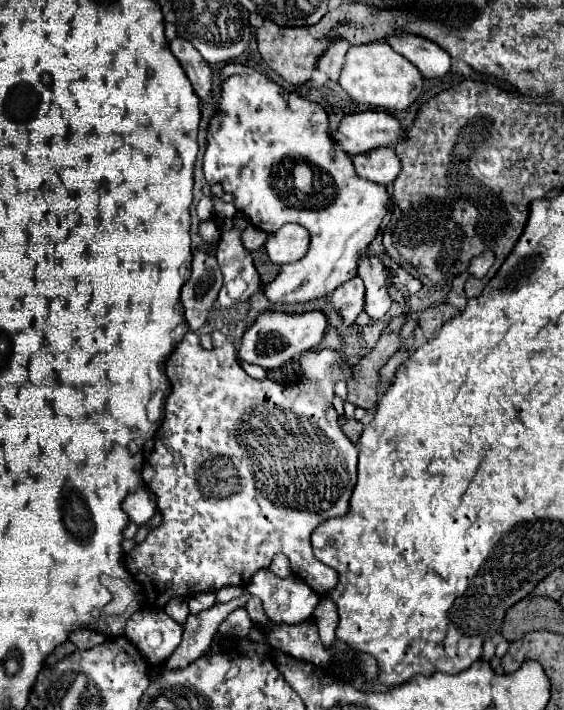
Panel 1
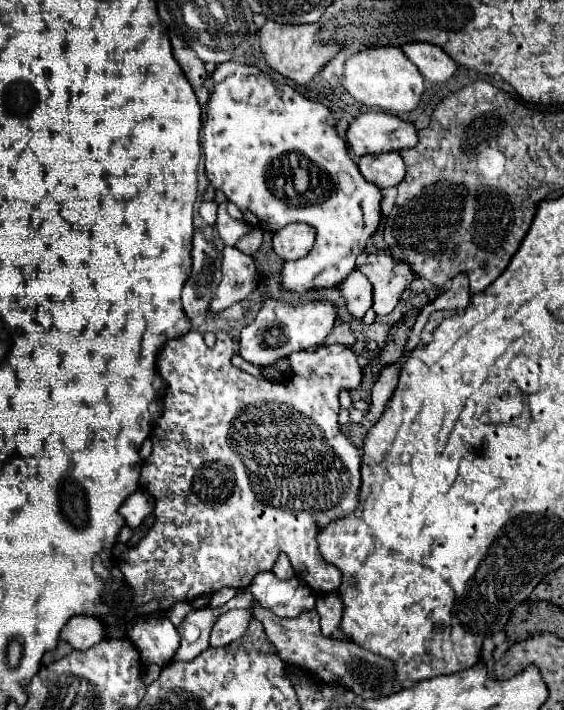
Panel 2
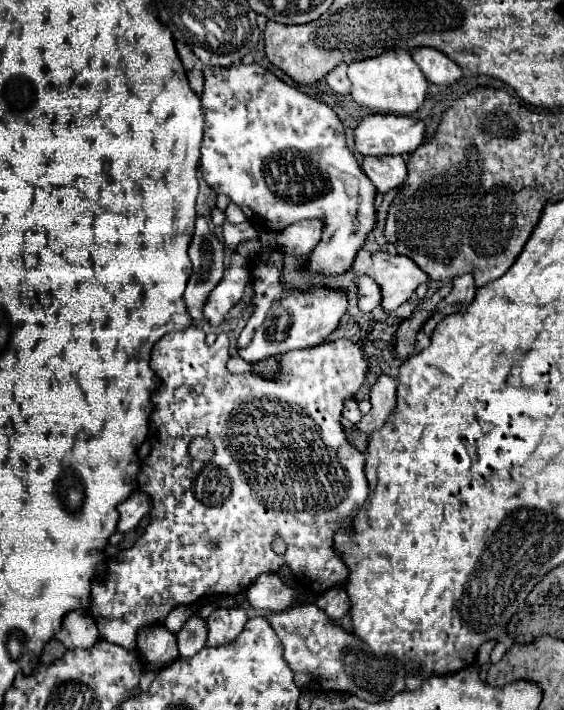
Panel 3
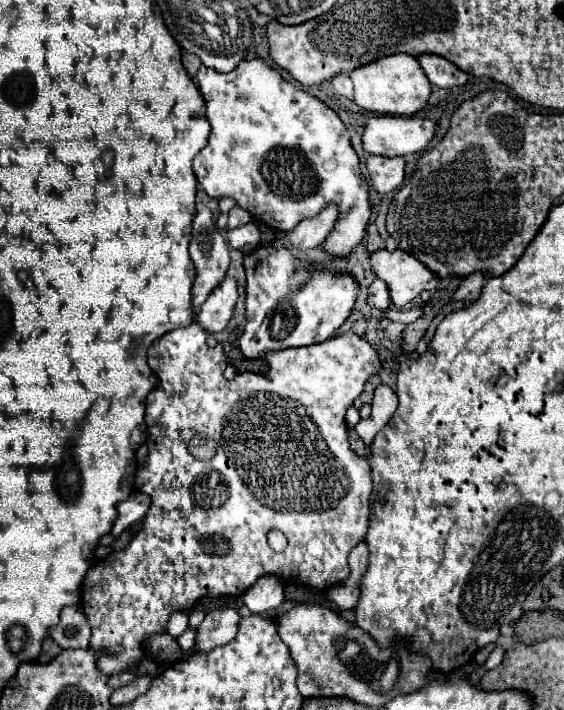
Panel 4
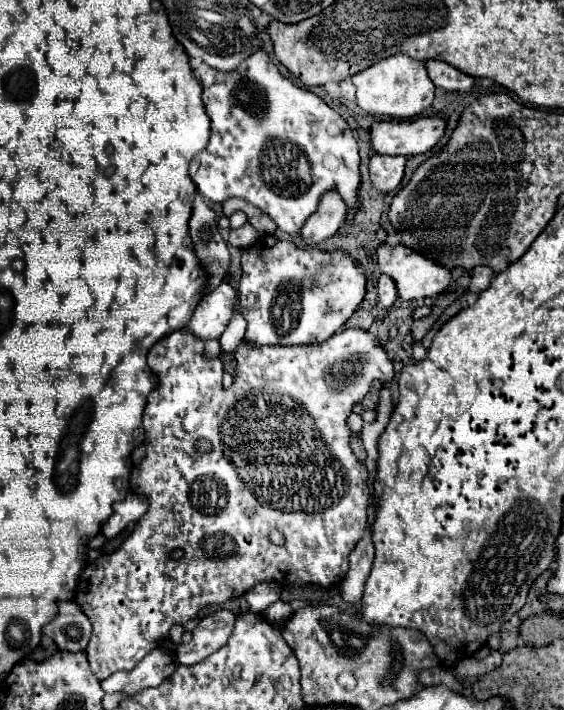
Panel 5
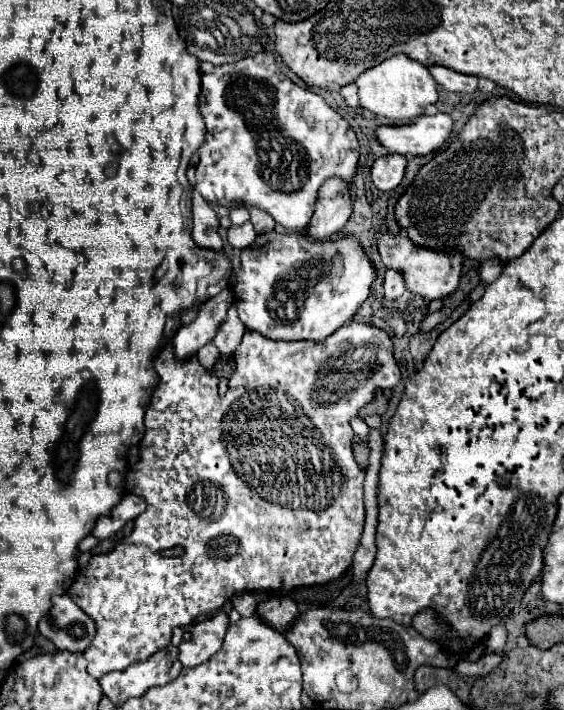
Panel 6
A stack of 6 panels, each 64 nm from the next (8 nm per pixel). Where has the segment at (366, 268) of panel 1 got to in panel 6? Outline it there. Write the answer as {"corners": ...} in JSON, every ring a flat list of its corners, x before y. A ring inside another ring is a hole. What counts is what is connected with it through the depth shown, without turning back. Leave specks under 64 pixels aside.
{"corners":[[388,234,380,238,378,252,382,256,382,264,386,268,400,270,404,276,406,290,420,298,428,298,428,300,446,298,448,294,452,294,458,288,460,270,462,270,462,262,464,262,464,258,458,254,442,254,442,252,418,248,418,246,410,244,410,240,406,236,388,236]]}

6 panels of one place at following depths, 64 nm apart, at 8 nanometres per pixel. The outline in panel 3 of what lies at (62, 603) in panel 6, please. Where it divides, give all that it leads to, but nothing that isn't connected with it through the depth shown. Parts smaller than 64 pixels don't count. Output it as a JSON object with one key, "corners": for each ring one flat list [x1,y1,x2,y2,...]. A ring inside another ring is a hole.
{"corners":[[74,610,74,612,66,614,62,628,56,632,56,640,60,640,68,650,74,650,74,648,86,650,100,640,98,626,88,610,86,612]]}

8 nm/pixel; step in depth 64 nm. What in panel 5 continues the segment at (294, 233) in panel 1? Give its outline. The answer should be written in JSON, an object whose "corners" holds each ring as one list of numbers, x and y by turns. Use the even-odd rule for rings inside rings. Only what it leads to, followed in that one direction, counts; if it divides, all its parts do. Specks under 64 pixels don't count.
{"corners":[[328,192,322,196,318,212,312,214,300,230,300,238,304,246,316,246,330,236,334,236,344,224,346,204,338,196,338,192]]}

